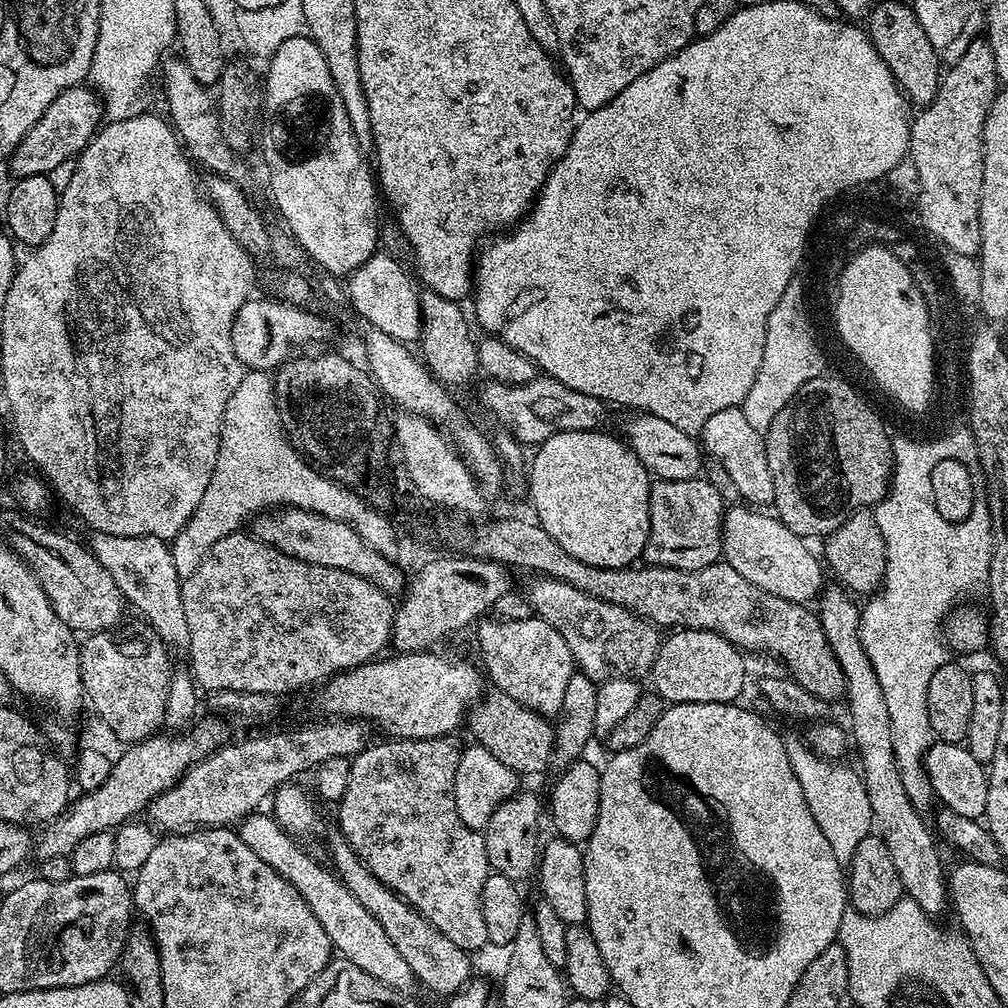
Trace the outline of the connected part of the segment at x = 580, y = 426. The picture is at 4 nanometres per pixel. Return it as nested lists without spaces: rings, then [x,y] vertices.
[[[537,374],[525,384],[502,384],[489,379],[488,385],[480,392],[480,400],[488,407],[488,412],[500,423],[503,431],[525,446],[545,444],[554,434],[563,432],[595,432],[604,420],[604,401],[590,394],[578,394],[570,386],[562,386],[552,376]]]

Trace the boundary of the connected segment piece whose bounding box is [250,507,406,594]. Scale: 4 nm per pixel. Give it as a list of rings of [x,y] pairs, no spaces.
[[[283,507],[251,517],[250,524],[251,535],[290,558],[314,566],[326,566],[358,574],[358,578],[366,578],[366,582],[378,586],[378,590],[389,594],[400,594],[405,591],[406,576],[404,580],[403,570],[395,564],[397,561],[393,557],[378,554],[378,550],[367,544],[346,522],[326,518],[310,510]]]

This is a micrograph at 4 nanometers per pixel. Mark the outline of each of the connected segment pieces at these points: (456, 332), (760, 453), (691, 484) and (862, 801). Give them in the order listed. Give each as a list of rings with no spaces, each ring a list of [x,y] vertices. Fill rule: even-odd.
[[[427,290],[420,292],[422,323],[418,341],[418,347],[421,348],[419,351],[433,376],[452,390],[456,390],[459,384],[466,383],[472,375],[477,375],[480,367],[480,359],[476,353],[478,340],[477,337],[472,337],[472,332],[468,329],[468,320],[464,317],[464,312],[460,307],[457,301],[442,298],[442,294],[437,292]]]
[[[743,407],[718,410],[718,414],[706,418],[702,429],[702,448],[709,457],[720,463],[728,480],[745,496],[752,506],[768,506],[774,498],[774,478],[770,474],[770,462],[766,458],[764,436],[750,426]]]
[[[705,478],[695,480],[658,480],[653,479],[652,489],[650,490],[650,534],[646,538],[646,546],[642,557],[645,565],[653,568],[677,568],[678,570],[702,570],[702,566],[710,566],[721,559],[724,551],[724,519],[726,513],[726,503],[724,496]]]
[[[788,738],[784,745],[790,766],[802,786],[802,794],[806,794],[806,806],[810,806],[814,822],[818,822],[822,834],[826,834],[826,842],[830,842],[834,858],[838,858],[842,866],[851,864],[858,842],[869,836],[874,828],[874,817],[863,775],[855,767],[847,768],[844,762],[824,759],[813,748],[809,748],[803,739]]]

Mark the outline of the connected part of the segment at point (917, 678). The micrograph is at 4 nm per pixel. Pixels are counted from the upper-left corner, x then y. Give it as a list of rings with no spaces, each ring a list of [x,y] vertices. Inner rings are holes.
[[[965,435],[952,436],[951,439],[943,440],[943,443],[935,443],[934,446],[918,446],[913,440],[896,443],[899,473],[892,476],[892,486],[888,495],[874,509],[876,525],[884,538],[888,558],[884,583],[878,594],[869,599],[873,600],[868,605],[863,605],[860,613],[862,644],[874,666],[874,672],[878,674],[878,680],[882,682],[882,694],[888,696],[890,732],[894,738],[898,774],[902,778],[902,786],[906,786],[906,794],[910,794],[910,802],[914,802],[914,806],[921,810],[927,810],[934,804],[930,778],[924,765],[926,754],[934,743],[930,710],[926,710],[926,690],[930,690],[930,678],[934,670],[938,670],[938,666],[949,663],[950,660],[950,648],[946,643],[946,632],[942,625],[957,605],[967,601],[964,599],[979,584],[981,587],[987,581],[992,556],[990,506],[978,506],[985,478],[978,478],[978,474],[968,466],[968,462],[964,462],[964,458],[979,458],[979,454],[970,454],[966,446],[970,446],[970,439]],[[936,502],[966,504],[970,506],[970,514],[965,520],[947,520],[940,513]]]

